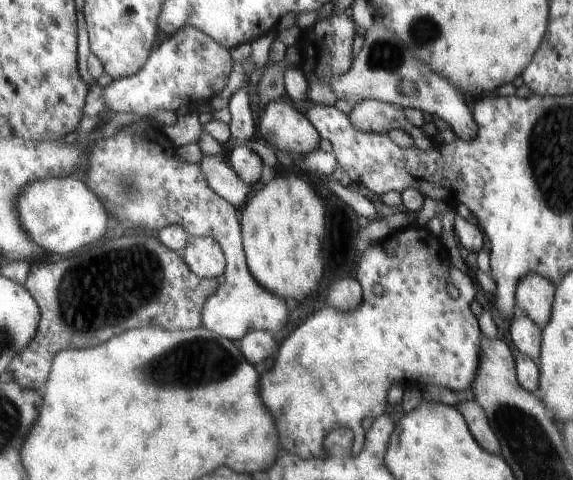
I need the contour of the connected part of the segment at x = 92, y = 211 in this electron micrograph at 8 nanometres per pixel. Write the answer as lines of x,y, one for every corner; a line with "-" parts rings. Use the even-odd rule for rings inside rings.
75,175
32,183
28,191
20,195
20,215
36,243
40,243
46,251
68,255
100,241
110,227
111,212
105,201
100,199
98,191
94,191
85,178
78,179

